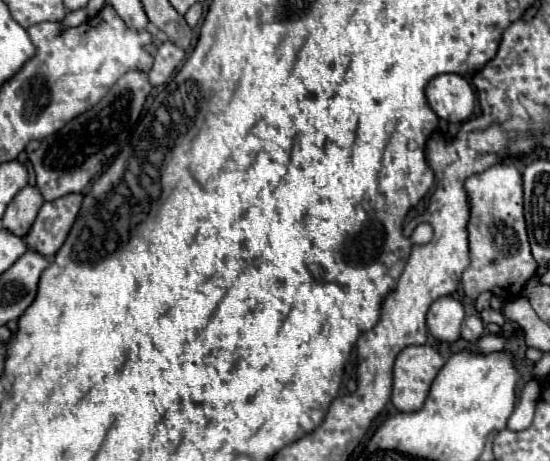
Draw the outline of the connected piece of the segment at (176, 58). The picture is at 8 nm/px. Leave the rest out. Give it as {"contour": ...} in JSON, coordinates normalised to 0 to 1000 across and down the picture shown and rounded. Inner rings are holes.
{"contour":[[[296,91],[282,117],[282,134],[278,134],[278,148],[271,156],[271,178],[278,187],[289,187],[289,182],[300,182],[311,161],[322,152],[322,143],[333,134],[336,126],[336,108],[318,100],[315,91]]]}

